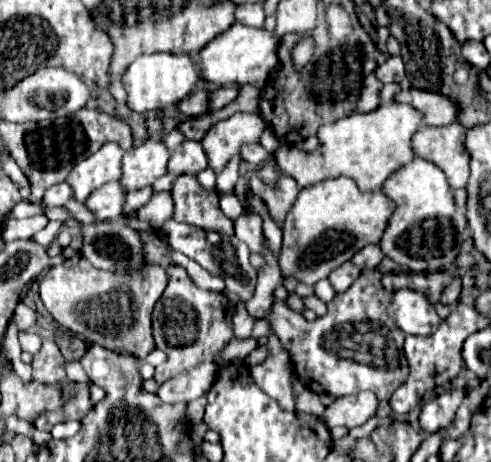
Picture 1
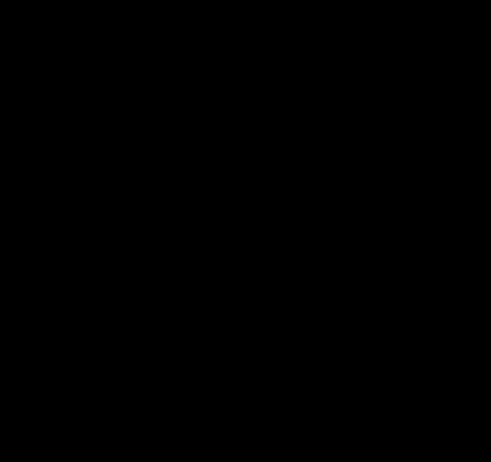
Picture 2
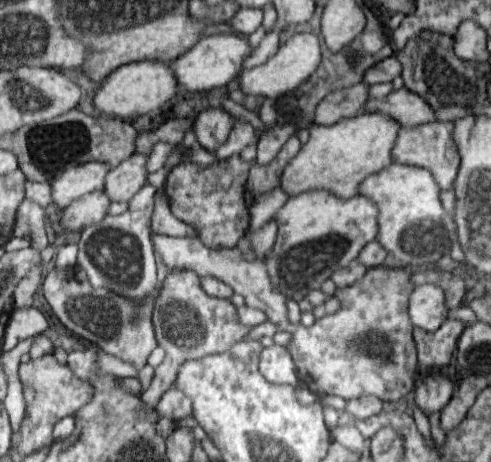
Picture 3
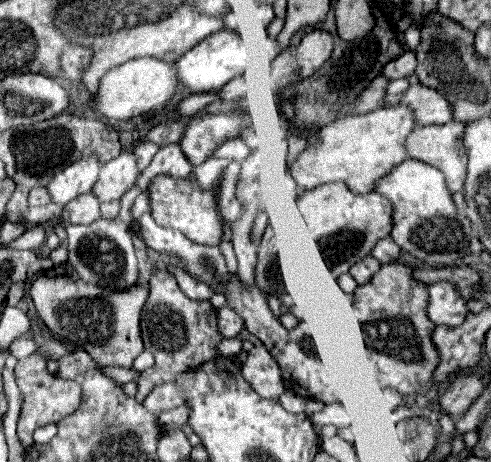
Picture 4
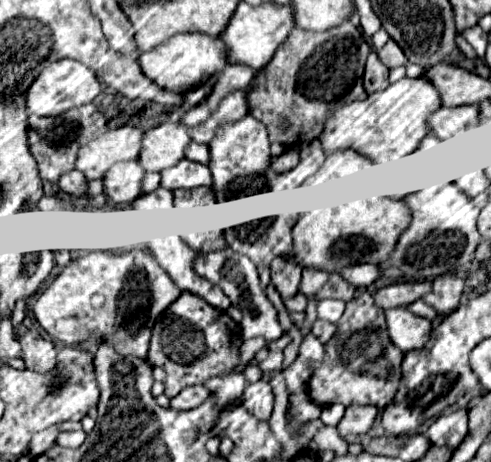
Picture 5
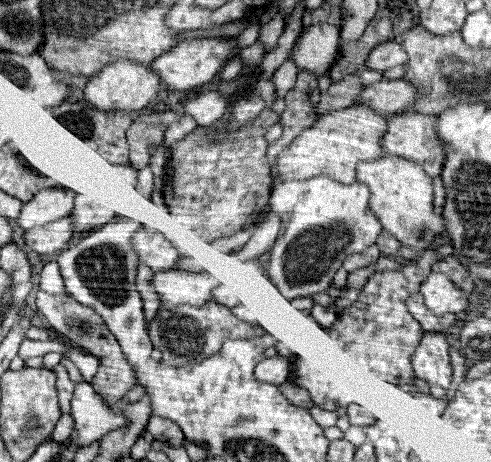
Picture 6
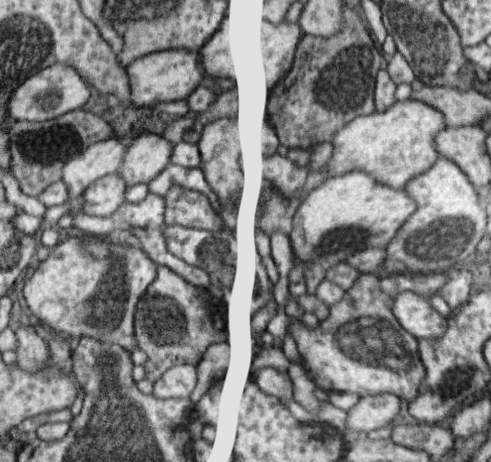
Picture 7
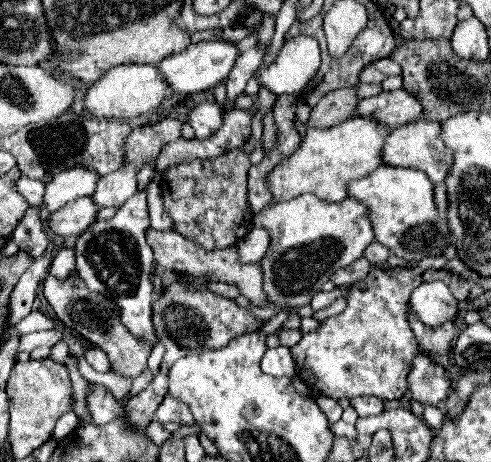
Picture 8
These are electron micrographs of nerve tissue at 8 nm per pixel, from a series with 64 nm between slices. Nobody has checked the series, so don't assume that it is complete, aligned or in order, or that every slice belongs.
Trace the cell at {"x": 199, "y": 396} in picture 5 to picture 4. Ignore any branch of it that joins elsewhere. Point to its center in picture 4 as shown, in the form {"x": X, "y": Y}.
{"x": 166, "y": 397}

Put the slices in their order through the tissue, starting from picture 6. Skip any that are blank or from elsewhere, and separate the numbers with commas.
6, 8, 3, 4, 1, 7, 5

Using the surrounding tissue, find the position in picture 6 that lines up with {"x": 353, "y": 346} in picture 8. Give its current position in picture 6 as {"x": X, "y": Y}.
{"x": 362, "y": 336}

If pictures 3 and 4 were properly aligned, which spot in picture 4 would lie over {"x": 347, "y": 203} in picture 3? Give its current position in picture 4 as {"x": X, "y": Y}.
{"x": 353, "y": 201}

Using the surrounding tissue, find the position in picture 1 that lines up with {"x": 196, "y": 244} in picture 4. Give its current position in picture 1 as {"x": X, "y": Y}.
{"x": 216, "y": 238}

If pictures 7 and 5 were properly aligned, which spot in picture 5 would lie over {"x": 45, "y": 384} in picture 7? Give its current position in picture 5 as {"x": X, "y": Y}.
{"x": 61, "y": 392}

